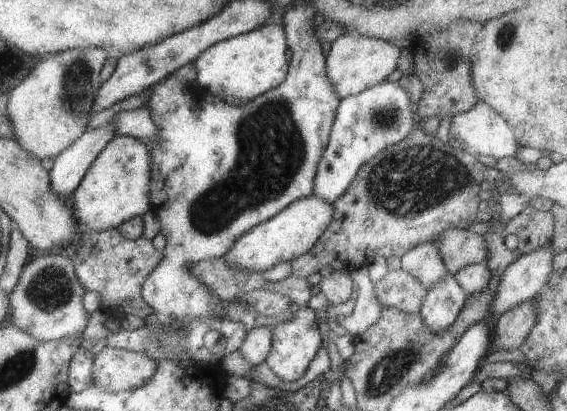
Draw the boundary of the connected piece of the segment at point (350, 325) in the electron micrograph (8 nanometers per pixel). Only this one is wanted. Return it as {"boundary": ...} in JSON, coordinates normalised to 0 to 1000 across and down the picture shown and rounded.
{"boundary":[[[646,645],[614,659],[619,684],[631,696],[631,706],[623,715],[626,745],[616,769],[594,771],[601,798],[624,820],[638,810],[654,786],[663,781],[674,752],[658,718],[658,689],[649,676]]]}

